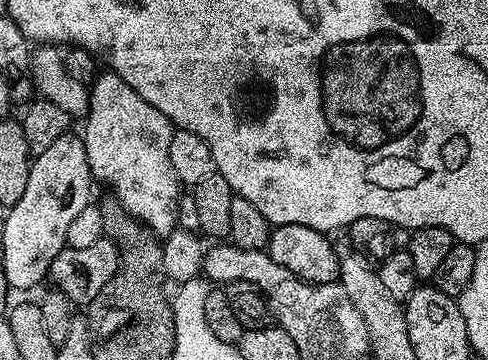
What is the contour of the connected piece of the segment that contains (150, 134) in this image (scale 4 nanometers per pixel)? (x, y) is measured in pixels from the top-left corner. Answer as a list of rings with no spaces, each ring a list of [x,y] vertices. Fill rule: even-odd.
[[[114,71],[104,72],[90,84],[87,124],[81,130],[91,178],[111,187],[110,194],[153,234],[166,237],[176,230],[181,198],[181,184],[169,159],[173,124],[161,109],[153,109],[137,89],[129,89]]]

